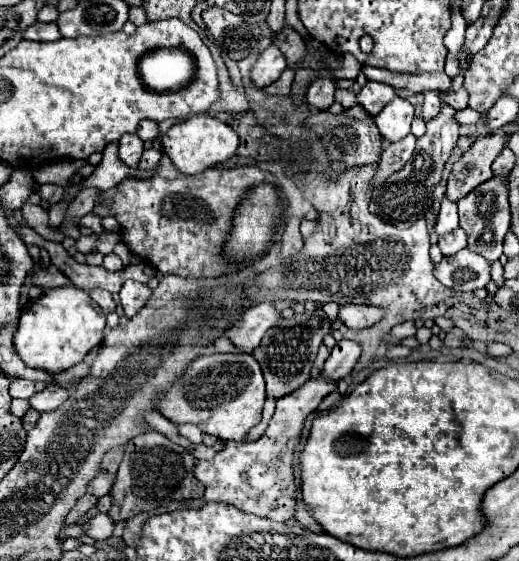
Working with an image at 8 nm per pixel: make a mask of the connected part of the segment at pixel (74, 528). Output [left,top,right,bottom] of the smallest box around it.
[58,524,84,542]

